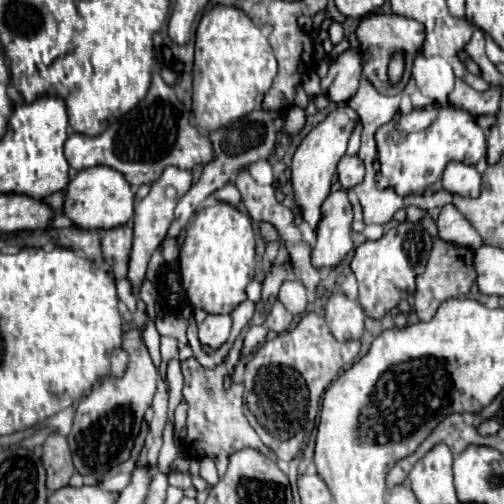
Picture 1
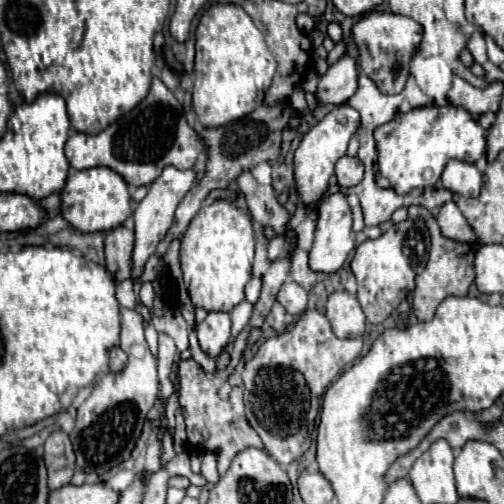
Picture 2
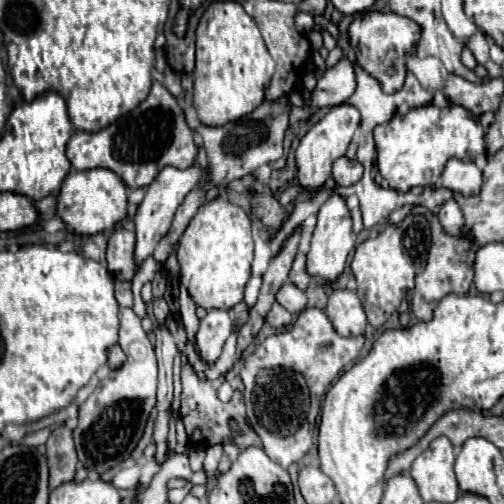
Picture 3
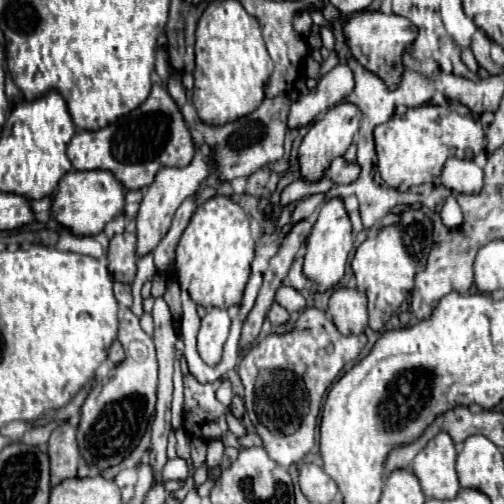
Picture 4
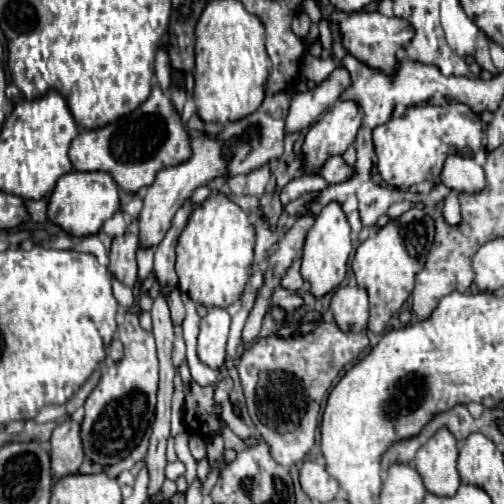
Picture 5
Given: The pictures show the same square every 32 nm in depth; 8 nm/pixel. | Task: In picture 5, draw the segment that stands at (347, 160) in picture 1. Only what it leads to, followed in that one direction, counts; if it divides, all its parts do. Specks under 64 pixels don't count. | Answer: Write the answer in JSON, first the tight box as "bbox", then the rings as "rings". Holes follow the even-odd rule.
{"bbox":[318,156,352,184],"rings":[[[330,156],[330,158],[324,162],[324,166],[318,170],[318,174],[320,174],[326,182],[334,184],[334,182],[344,182],[344,180],[348,180],[348,178],[352,176],[352,168],[350,168],[340,156]]]}

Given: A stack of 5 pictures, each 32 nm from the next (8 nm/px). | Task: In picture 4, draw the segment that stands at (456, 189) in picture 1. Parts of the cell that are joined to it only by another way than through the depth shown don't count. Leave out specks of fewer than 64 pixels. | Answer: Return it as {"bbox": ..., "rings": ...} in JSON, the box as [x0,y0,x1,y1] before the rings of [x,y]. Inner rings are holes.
{"bbox":[440,158,484,194],"rings":[[[448,158],[440,176],[442,184],[458,194],[476,194],[484,186],[484,172],[474,160]]]}

